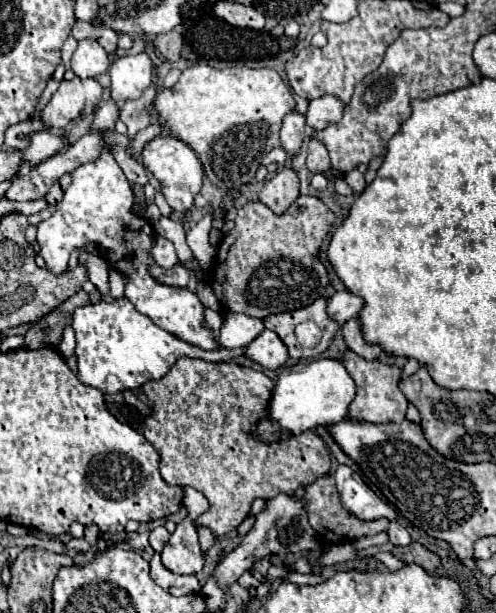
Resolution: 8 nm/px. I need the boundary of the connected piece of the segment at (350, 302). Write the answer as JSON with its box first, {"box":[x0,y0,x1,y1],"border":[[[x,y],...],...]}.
{"box":[327,290,363,324],"border":[[[347,290],[343,292],[335,292],[329,300],[327,300],[327,316],[331,320],[335,320],[337,324],[347,322],[349,318],[355,318],[359,314],[363,306],[363,300]]]}

